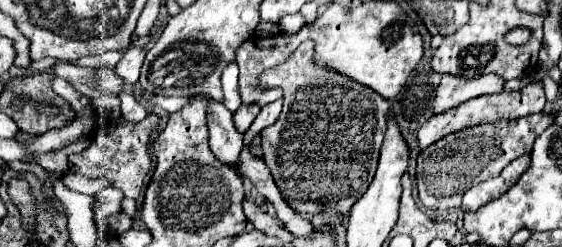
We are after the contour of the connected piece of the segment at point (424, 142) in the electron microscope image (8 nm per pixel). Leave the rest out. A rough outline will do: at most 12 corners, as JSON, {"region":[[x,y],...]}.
{"region":[[542,85],[480,95],[428,119],[420,147],[480,123],[540,113]]}

